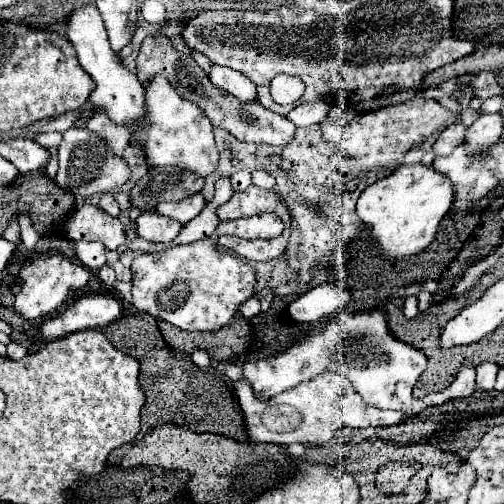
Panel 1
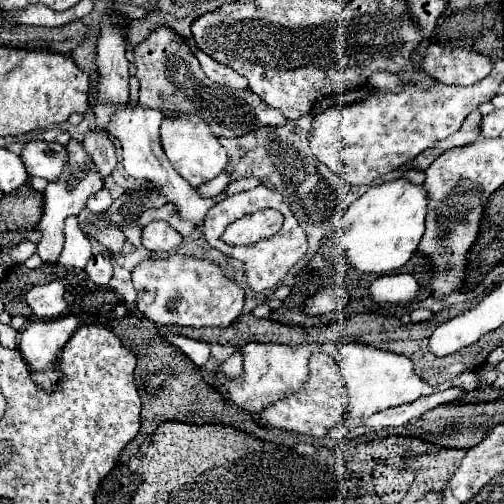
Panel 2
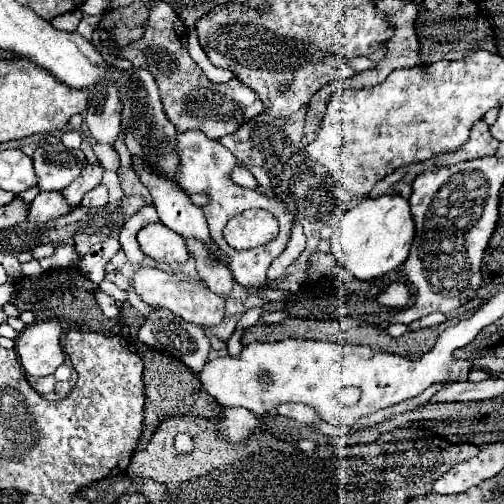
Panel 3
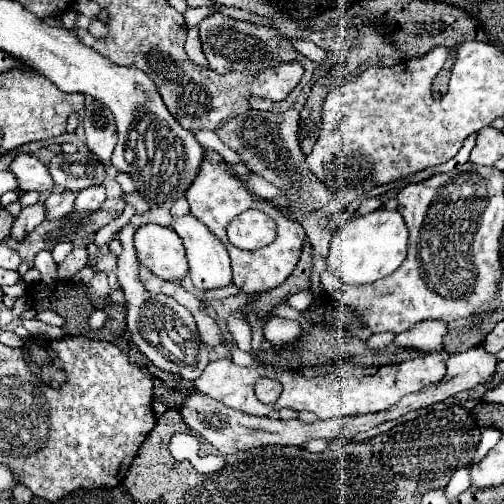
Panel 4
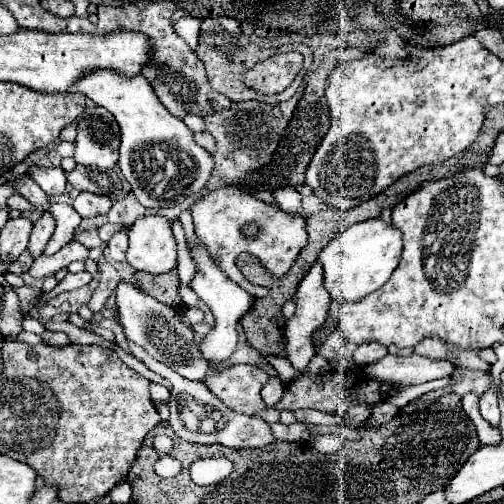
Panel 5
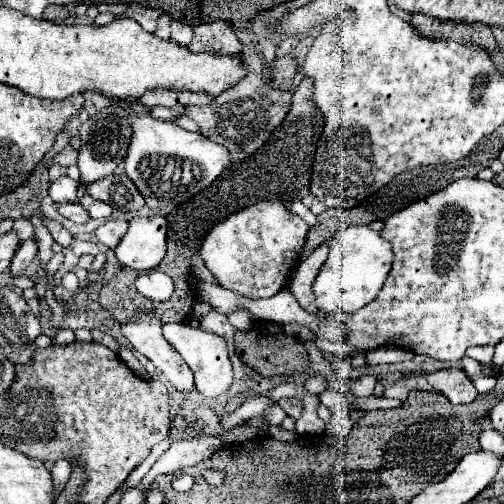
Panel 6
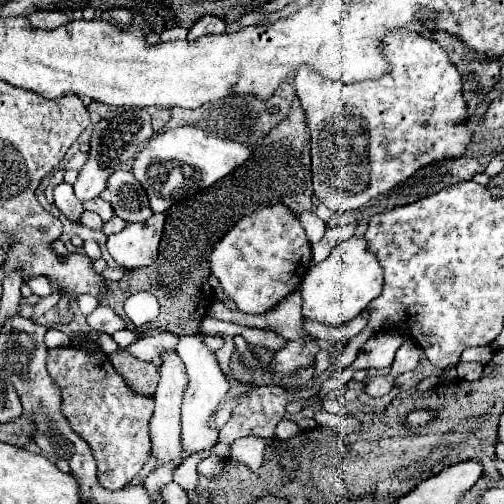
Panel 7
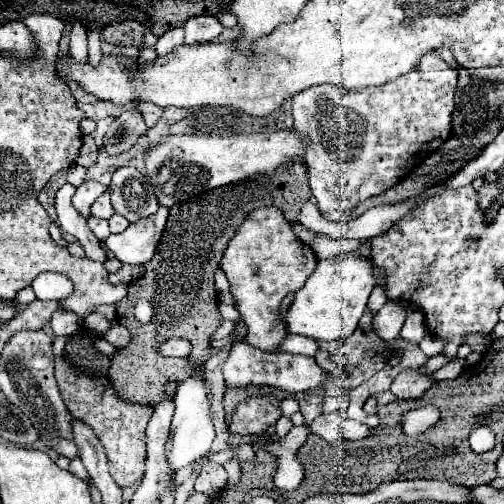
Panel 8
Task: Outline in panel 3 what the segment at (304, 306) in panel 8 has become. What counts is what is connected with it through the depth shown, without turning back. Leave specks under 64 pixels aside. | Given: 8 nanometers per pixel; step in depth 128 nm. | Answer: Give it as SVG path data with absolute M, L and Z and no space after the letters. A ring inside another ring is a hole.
M396 192L382 196L368 196L340 218L330 238L330 248L332 254L336 256L336 264L344 266L354 278L374 280L392 272L408 258L414 234L416 228L408 198L402 198Z

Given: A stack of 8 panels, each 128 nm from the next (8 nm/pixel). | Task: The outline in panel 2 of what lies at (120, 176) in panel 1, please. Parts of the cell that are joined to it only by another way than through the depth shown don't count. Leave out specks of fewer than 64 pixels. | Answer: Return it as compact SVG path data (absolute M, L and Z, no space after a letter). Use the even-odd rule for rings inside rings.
M70 138L70 142L66 144L66 150L68 150L68 164L66 164L62 176L58 180L50 182L44 190L44 214L38 224L42 238L37 244L37 254L45 264L54 264L62 252L62 244L64 244L62 228L64 228L66 216L80 214L80 210L86 206L86 200L92 194L96 194L100 188L104 188L104 178L98 174L92 160L88 160L88 154L84 152L82 142L78 142L76 138Z

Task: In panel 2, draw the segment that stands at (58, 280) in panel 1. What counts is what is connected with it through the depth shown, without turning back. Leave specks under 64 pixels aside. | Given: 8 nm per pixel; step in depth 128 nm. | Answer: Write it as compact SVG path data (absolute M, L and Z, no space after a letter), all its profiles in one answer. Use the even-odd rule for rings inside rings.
M50 282L50 284L38 284L32 286L26 292L26 302L32 308L32 312L38 318L58 318L64 308L66 308L66 300L64 300L64 284L62 282Z

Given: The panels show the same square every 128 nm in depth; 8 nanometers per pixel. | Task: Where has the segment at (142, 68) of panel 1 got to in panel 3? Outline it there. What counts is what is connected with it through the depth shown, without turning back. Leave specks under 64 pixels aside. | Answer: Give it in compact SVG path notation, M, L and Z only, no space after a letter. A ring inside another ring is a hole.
M156 2L152 6L144 36L128 44L128 48L122 48L120 56L130 60L136 68L144 68L154 76L160 90L162 110L178 132L196 128L202 130L208 138L220 140L222 136L236 132L242 124L250 122L258 114L264 114L266 110L262 100L254 96L254 92L238 78L230 80L228 84L212 84L204 76L204 72L188 54L186 28L184 24L180 24L180 18L170 4Z

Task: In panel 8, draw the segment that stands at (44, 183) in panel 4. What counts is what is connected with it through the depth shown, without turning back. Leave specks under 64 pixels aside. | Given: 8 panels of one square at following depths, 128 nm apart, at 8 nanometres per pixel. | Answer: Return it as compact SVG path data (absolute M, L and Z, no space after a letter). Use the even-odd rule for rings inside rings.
M64 184L60 186L60 190L56 192L56 214L58 214L58 224L64 232L76 236L76 240L84 246L86 256L98 262L106 260L106 254L100 246L100 240L92 234L92 230L86 224L86 218L72 206L72 194L74 194L74 186L72 184Z

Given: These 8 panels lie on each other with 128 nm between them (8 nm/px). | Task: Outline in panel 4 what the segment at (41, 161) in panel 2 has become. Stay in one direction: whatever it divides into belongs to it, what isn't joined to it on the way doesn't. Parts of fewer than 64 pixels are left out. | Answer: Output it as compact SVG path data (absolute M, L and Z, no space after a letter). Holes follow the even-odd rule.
M78 150L76 154L58 152L50 158L46 168L54 180L54 186L74 192L104 184L106 178L106 168L96 160L96 156L90 156L88 150Z

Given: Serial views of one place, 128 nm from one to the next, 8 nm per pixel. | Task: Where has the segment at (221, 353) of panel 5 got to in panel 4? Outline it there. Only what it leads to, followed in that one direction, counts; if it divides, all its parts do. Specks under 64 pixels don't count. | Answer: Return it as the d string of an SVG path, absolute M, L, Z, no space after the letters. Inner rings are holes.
M192 214L184 216L184 218L172 218L170 228L182 238L184 246L186 246L186 258L190 264L190 276L196 288L208 290L208 288L224 288L232 284L232 270L230 270L230 258L228 252L224 248L224 244L212 236L212 232Z

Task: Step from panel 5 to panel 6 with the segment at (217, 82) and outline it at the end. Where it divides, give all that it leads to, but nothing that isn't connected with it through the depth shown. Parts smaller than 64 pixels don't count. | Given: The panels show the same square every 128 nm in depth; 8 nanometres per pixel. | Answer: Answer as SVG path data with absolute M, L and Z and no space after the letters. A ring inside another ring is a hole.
M216 20L194 26L194 40L188 50L238 58L242 54L242 44L224 20ZM286 54L282 58L276 58L276 66L272 66L272 84L276 88L290 90L296 70L298 70L298 64L296 64L294 56Z

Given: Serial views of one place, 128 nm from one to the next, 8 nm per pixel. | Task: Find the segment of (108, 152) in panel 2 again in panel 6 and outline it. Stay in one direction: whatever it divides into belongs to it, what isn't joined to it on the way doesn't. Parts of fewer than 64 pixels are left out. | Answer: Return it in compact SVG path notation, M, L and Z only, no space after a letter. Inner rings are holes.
M28 238L26 242L22 242L20 250L16 252L16 256L14 256L12 264L10 264L12 274L14 274L14 276L20 276L20 274L26 270L26 266L34 260L34 256L36 256L36 254L38 254L38 244L36 244L36 238Z

